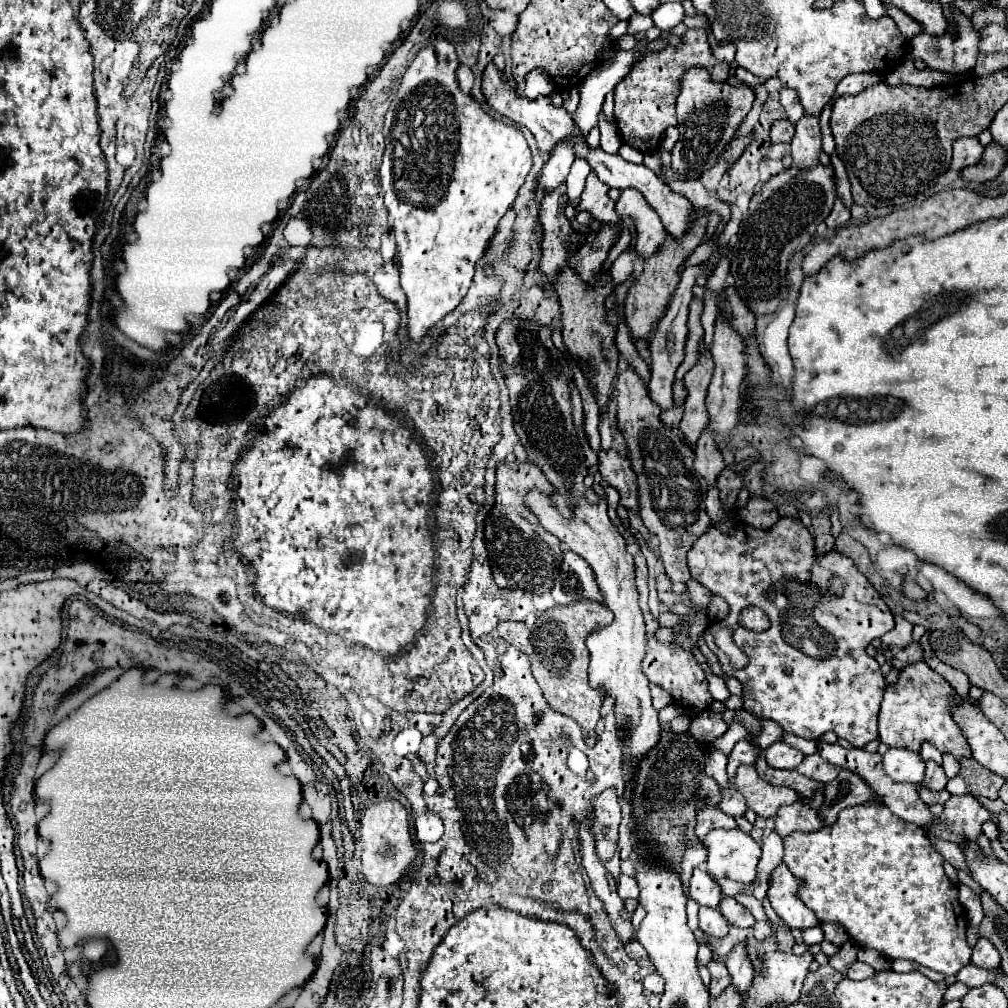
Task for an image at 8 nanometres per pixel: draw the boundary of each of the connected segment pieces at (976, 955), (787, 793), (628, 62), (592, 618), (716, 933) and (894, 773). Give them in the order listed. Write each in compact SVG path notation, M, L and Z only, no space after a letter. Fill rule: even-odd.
M978 939L974 953L972 953L972 963L982 969L996 969L1000 967L1000 955L988 939Z
M748 765L738 767L734 785L746 797L748 809L752 809L758 817L774 817L780 807L790 805L794 799L798 799L798 793L792 787L770 785L758 777L754 767Z
M642 39L634 49L630 51L620 49L612 61L598 63L598 67L594 67L590 75L586 75L580 87L578 111L572 115L584 135L588 135L590 127L598 125L598 113L602 111L602 101L606 93L612 91L628 75L628 71L632 71L634 63L638 63L638 59L646 49L648 49L648 41Z
M582 601L572 605L556 605L544 611L532 629L518 621L502 621L498 623L498 635L506 639L506 643L514 645L518 651L530 657L530 671L538 681L542 695L548 705L570 719L574 719L582 727L582 737L586 745L596 743L594 727L600 719L600 705L604 701L604 693L596 691L588 683L588 649L586 637L606 625L612 623L612 613L606 605L594 601Z
M700 907L700 913L698 913L698 927L706 933L706 935L712 935L712 937L726 937L728 931L730 931L730 925L726 923L726 919L722 919L722 913L718 909L710 909L710 907Z
M892 747L882 755L882 765L886 775L894 781L920 783L924 777L924 761L914 751Z

